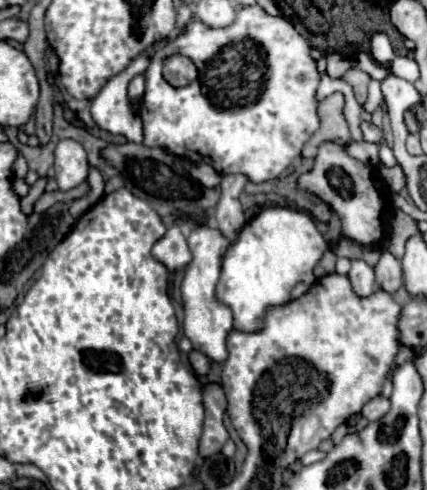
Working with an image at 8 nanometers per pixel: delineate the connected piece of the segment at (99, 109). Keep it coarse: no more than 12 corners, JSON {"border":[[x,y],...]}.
{"border":[[142,52],[92,100],[94,122],[142,142],[142,122],[128,100],[128,82],[144,72]]}

